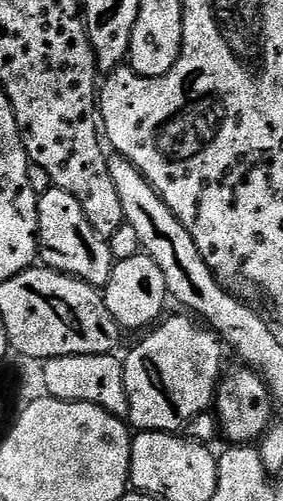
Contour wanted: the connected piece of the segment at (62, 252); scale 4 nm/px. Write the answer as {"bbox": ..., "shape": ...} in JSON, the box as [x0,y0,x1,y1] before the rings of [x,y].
{"bbox":[38,186,111,289],"shape":[[[51,186],[39,198],[39,251],[38,259],[46,267],[63,272],[78,280],[84,280],[94,288],[104,289],[111,277],[111,245],[102,236],[98,236],[89,226],[89,218],[85,210],[81,210],[81,202],[73,198],[73,194],[65,194],[65,190]]]}

